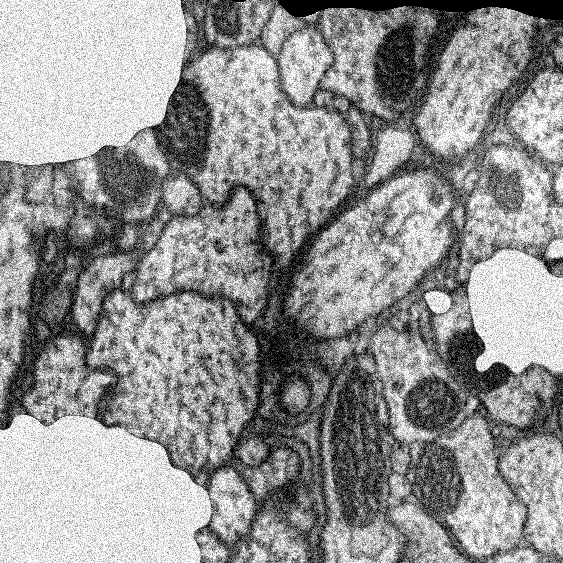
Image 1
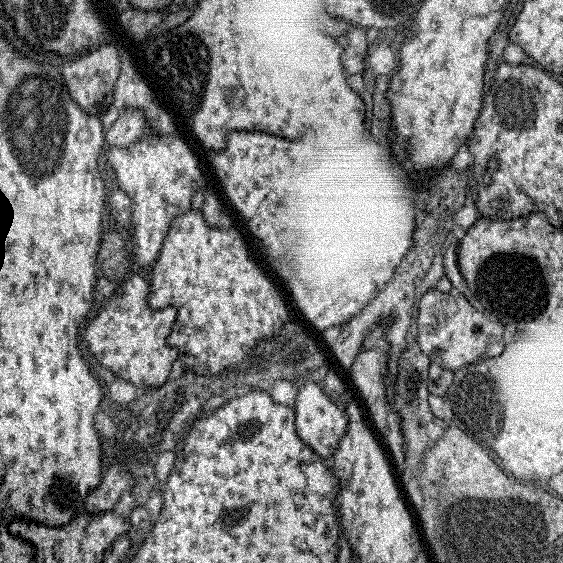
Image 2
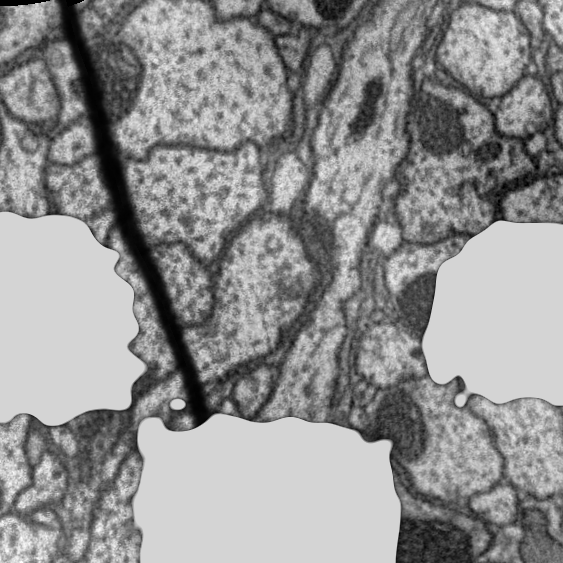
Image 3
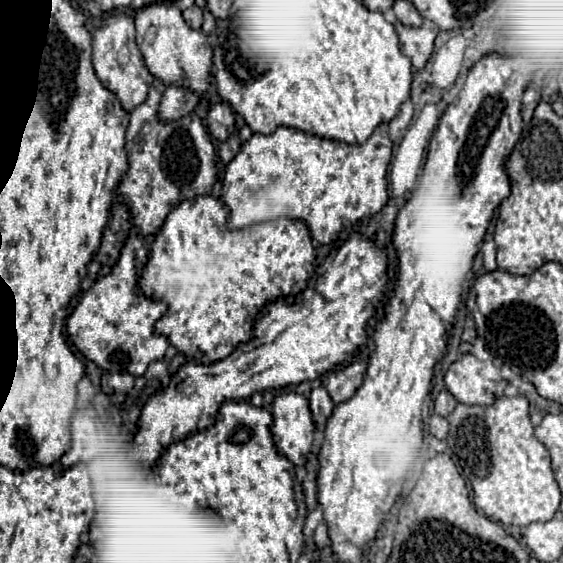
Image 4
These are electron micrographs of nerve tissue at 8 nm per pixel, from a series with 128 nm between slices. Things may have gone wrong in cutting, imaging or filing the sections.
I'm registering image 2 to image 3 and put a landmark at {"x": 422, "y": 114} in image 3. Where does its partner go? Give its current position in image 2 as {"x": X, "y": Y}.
{"x": 490, "y": 92}

